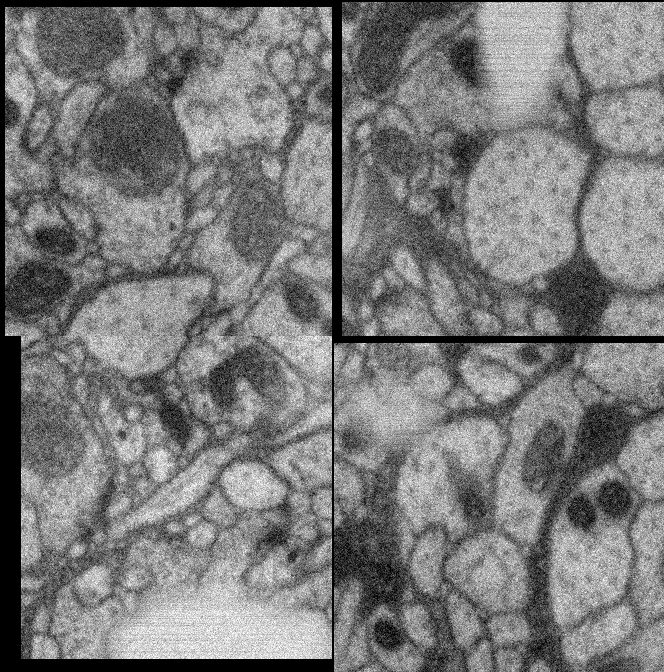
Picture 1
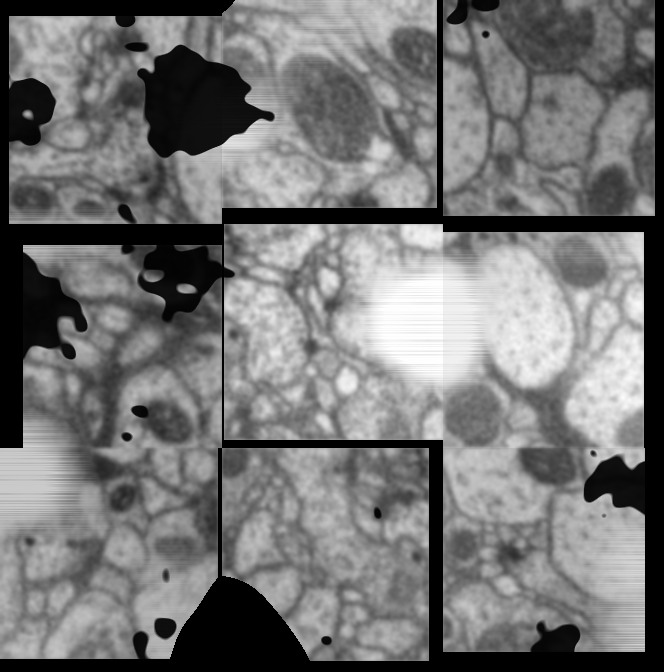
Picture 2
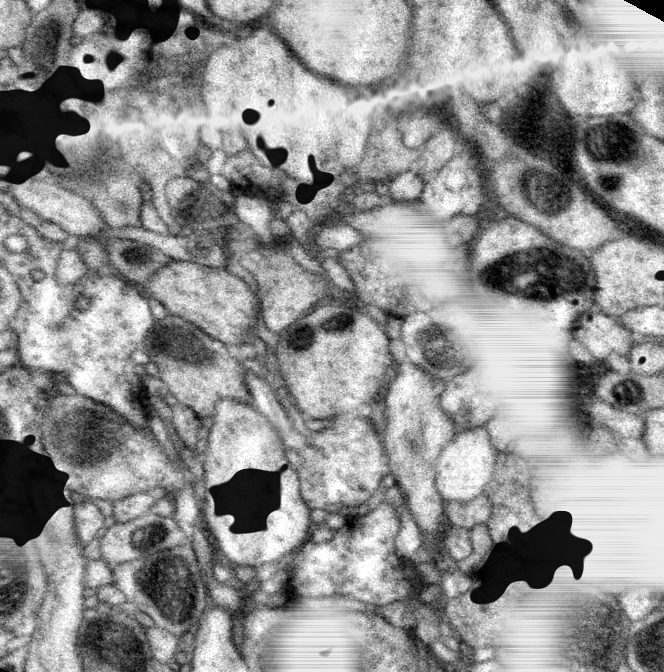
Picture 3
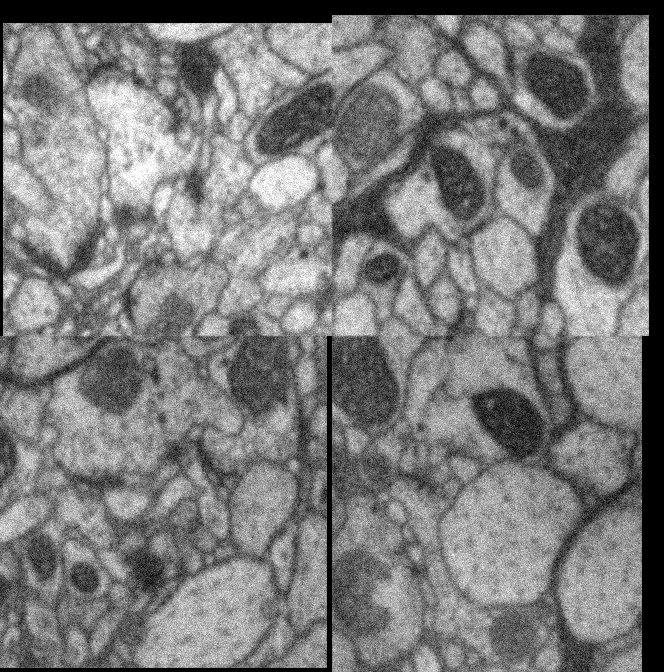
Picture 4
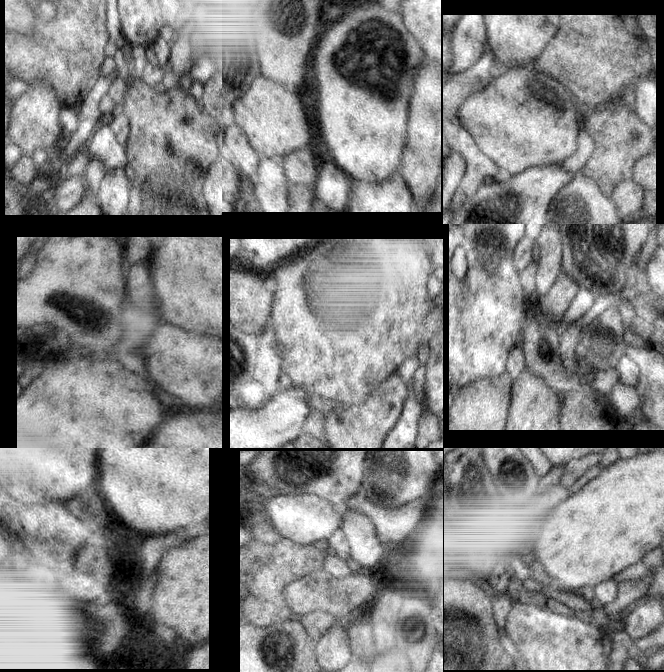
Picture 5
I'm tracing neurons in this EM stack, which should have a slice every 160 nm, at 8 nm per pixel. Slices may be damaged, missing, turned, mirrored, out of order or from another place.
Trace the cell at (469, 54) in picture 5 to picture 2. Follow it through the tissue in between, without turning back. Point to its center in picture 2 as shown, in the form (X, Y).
(457, 38)

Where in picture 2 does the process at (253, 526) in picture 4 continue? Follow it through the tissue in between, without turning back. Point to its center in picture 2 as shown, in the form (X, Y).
(401, 196)

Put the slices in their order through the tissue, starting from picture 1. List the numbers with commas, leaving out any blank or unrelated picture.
1, 3, 5, 4, 2

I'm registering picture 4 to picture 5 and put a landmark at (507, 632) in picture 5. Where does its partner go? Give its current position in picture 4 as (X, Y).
(87, 99)

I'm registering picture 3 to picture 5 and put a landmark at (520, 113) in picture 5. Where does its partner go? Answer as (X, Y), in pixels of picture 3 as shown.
(331, 349)

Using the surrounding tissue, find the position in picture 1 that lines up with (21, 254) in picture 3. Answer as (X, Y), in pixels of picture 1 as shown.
(282, 14)

